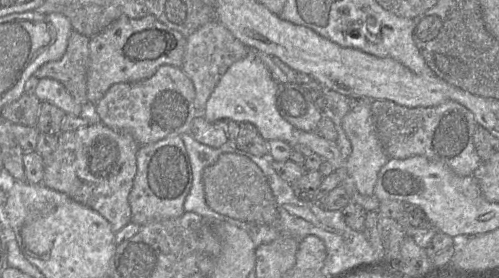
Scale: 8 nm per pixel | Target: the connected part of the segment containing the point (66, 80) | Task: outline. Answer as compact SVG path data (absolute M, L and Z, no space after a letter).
M72 30L64 55L40 66L33 76L59 81L77 103L84 105L88 102L89 41L87 36Z

